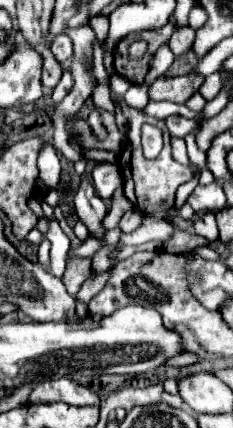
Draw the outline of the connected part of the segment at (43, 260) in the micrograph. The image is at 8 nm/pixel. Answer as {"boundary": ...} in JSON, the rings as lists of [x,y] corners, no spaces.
{"boundary":[[[43,238],[42,243],[38,249],[38,262],[48,272],[51,271],[50,267],[50,242],[47,238]]]}

